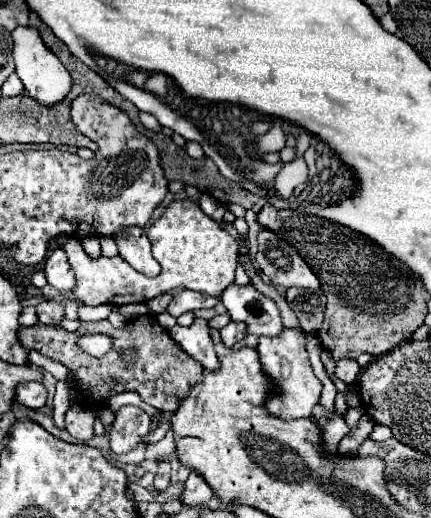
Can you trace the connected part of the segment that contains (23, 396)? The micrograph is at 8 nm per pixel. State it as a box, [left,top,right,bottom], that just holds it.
[16,383,48,409]

